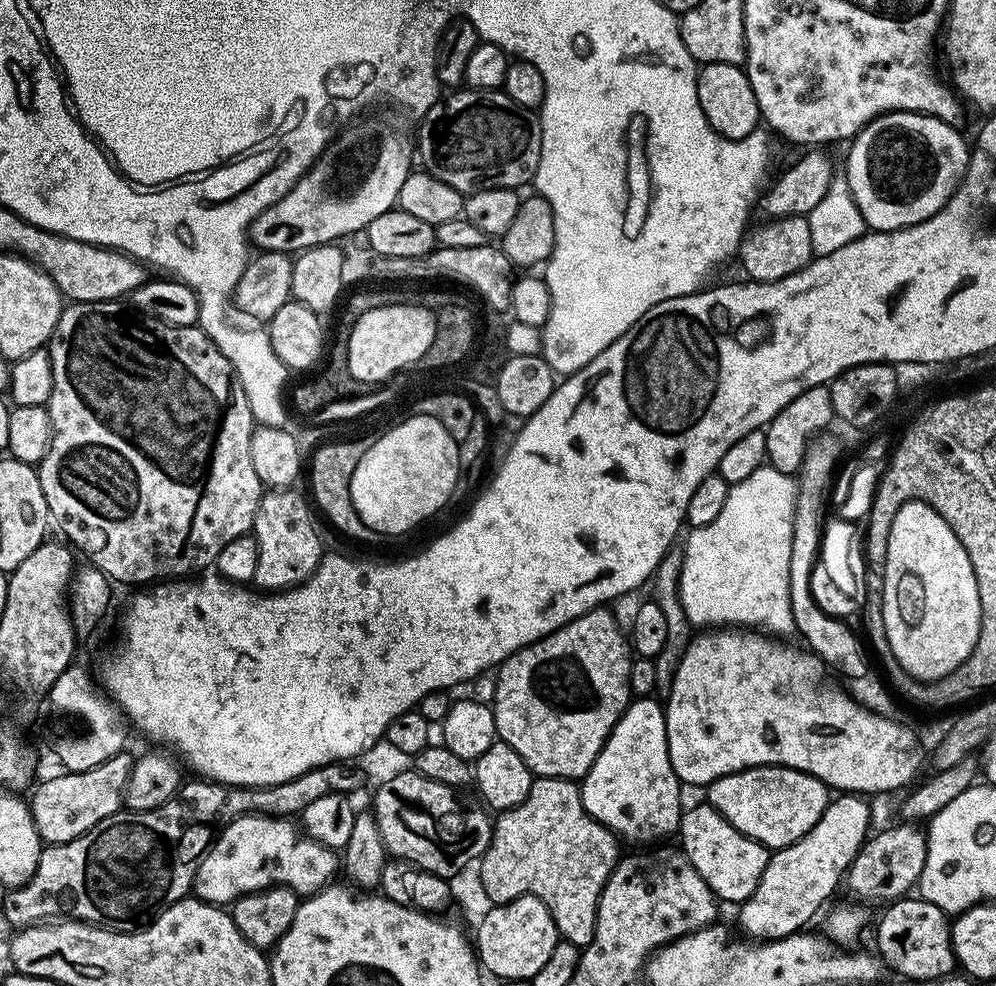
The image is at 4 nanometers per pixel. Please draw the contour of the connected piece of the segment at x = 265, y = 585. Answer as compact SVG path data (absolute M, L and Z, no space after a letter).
M268 490L260 497L251 535L258 542L258 570L254 584L265 593L284 592L288 588L298 587L314 574L320 565L320 557L325 555L326 548L320 545L320 536L312 521L313 509L305 500L296 490Z

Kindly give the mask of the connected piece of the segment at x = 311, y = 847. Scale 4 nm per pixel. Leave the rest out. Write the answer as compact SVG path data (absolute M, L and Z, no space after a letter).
M243 816L226 826L199 857L192 874L192 892L195 899L217 906L231 906L239 896L267 888L289 888L307 898L333 883L341 864L333 849L305 836L291 819Z

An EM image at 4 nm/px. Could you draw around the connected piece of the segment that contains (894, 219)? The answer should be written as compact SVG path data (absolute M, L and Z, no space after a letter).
M887 112L852 137L846 183L871 231L897 232L942 210L968 169L970 144L960 137L960 131L921 112Z

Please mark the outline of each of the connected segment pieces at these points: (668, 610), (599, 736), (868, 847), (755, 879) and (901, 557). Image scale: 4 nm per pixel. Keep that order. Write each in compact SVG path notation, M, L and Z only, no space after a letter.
M765 466L754 470L750 478L745 478L743 482L731 485L726 498L726 506L722 506L722 511L718 513L718 518L701 528L693 528L687 534L688 541L684 544L684 556L679 552L679 547L673 546L668 549L668 553L662 558L659 567L656 568L654 579L651 581L651 595L658 606L662 606L662 614L666 614L668 623L668 647L669 651L679 654L686 650L688 641L693 635L694 629L688 625L688 620L692 624L704 624L700 626L739 626L749 630L763 630L776 638L788 638L796 632L794 614L790 606L790 550L792 549L792 535L794 534L794 518L796 517L796 494L798 491L798 480L795 475L787 476L782 474L782 470L774 470L771 466Z
M601 606L574 618L569 624L562 625L558 630L554 630L549 636L536 640L533 644L527 644L525 648L517 650L513 656L507 656L503 664L499 665L496 676L496 697L490 700L490 707L496 719L496 734L503 743L508 744L526 762L526 766L537 777L558 776L561 780L579 781L594 766L602 746L608 740L608 736L614 730L618 718L628 709L630 703L630 693L628 683L630 682L630 666L634 659L634 653L630 647L629 637L620 629L620 624L616 621L616 616L612 612L607 612L607 607Z
M896 822L885 832L869 835L857 852L846 873L846 886L853 892L857 901L865 905L887 906L893 900L909 895L908 892L920 883L922 866L926 866L928 838L923 827L912 822Z
M701 802L694 805L689 812L687 809L680 817L679 836L678 844L684 855L694 866L694 870L702 874L710 890L716 893L721 901L743 902L754 894L763 871L766 870L770 857L769 849L739 832L717 808L707 802Z
M908 500L894 514L894 522L888 535L888 549L884 559L884 578L880 598L886 638L894 658L918 682L938 682L950 674L974 650L980 634L980 599L978 582L974 578L974 566L958 542L954 530L921 500Z

